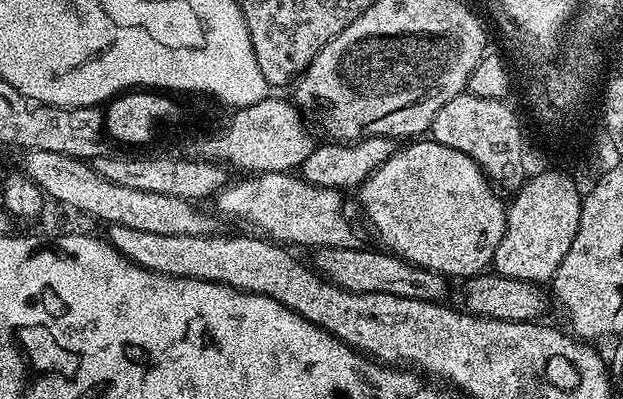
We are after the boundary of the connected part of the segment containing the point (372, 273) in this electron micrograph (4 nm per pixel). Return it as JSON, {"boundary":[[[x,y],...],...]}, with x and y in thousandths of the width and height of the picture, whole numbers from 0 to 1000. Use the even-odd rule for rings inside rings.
{"boundary":[[[518,619],[501,654],[517,697],[571,734],[629,734],[657,749],[708,752],[716,729],[717,692],[681,674],[618,624],[587,629],[581,619]]]}

